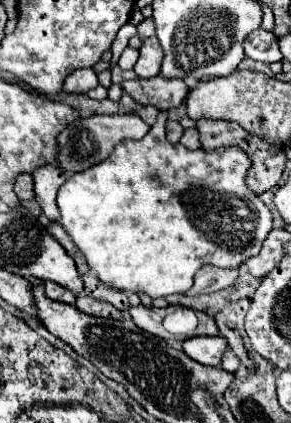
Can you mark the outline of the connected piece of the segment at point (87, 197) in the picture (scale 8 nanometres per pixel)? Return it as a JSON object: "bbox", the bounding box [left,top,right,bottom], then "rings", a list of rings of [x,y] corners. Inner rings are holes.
{"bbox":[57,112,271,298],"rings":[[[161,112],[157,118],[159,120],[151,126],[151,130],[145,134],[145,138],[119,142],[107,160],[103,160],[95,168],[89,168],[87,172],[79,172],[79,174],[71,176],[59,188],[59,196],[57,196],[57,206],[59,206],[59,212],[61,212],[59,222],[65,228],[65,232],[71,236],[75,246],[81,250],[81,254],[85,256],[89,270],[109,288],[123,290],[123,292],[135,292],[135,294],[145,292],[151,298],[163,298],[163,296],[171,296],[171,294],[185,294],[193,286],[195,272],[209,260],[209,254],[211,254],[211,264],[219,264],[219,266],[225,266],[225,268],[233,268],[233,266],[243,264],[247,258],[255,256],[261,250],[261,242],[267,238],[267,234],[271,230],[271,212],[269,212],[269,208],[259,200],[259,196],[255,192],[251,192],[245,186],[245,174],[247,174],[247,168],[249,168],[249,160],[247,160],[247,154],[243,150],[237,150],[237,148],[231,148],[231,146],[215,150],[215,152],[205,152],[201,148],[199,150],[187,150],[181,144],[171,144],[165,138],[167,112]]]}

